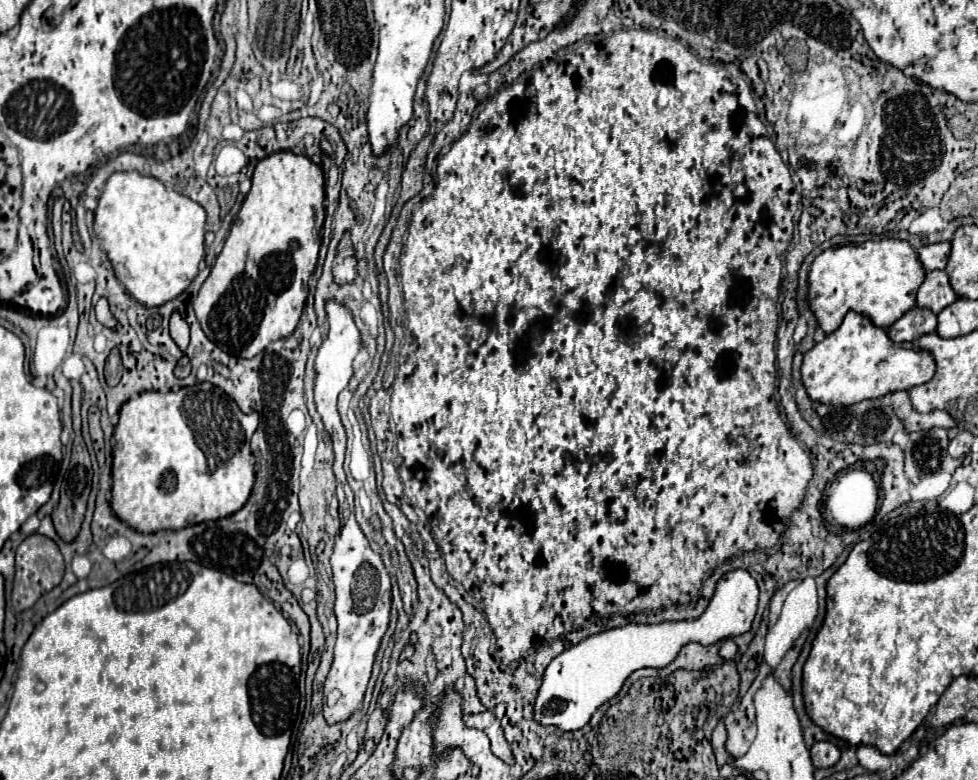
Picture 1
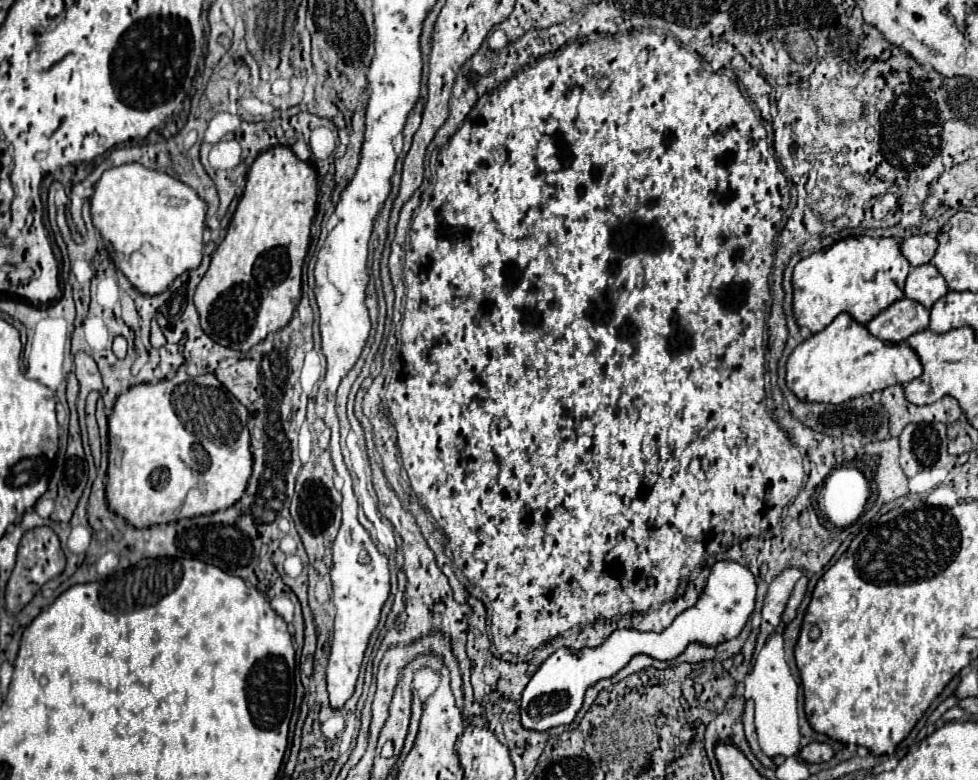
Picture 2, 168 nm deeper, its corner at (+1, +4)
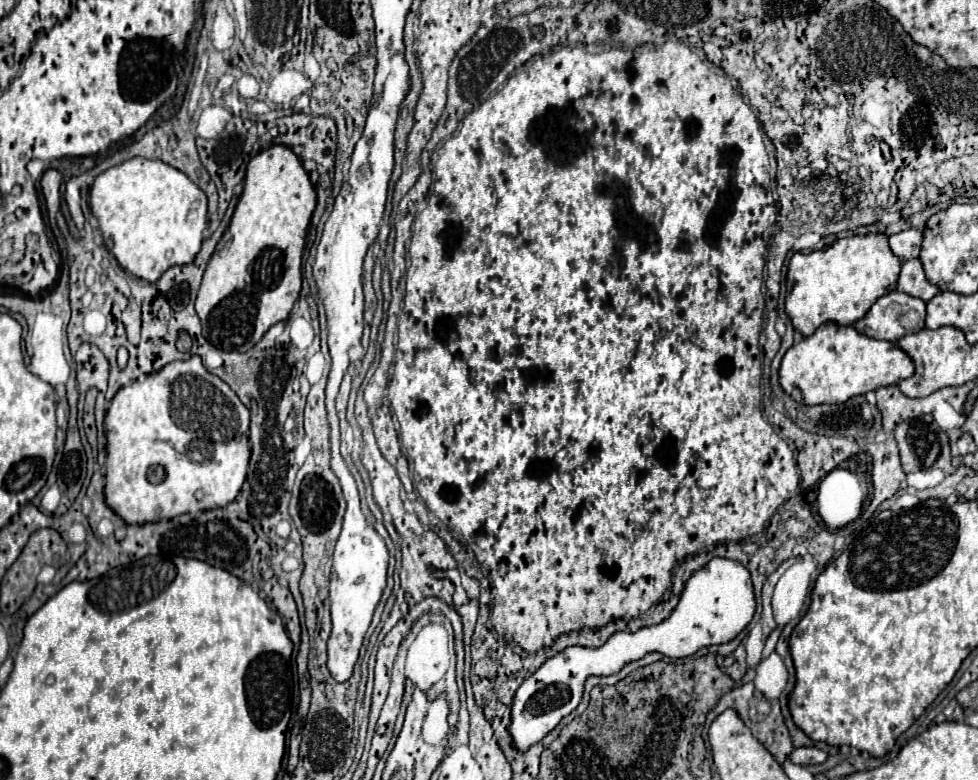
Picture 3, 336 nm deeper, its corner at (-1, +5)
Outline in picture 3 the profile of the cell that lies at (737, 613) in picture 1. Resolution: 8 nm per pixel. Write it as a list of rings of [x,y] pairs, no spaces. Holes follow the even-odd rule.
[[[714,557],[686,581],[680,603],[662,623],[654,627],[642,627],[636,633],[618,631],[598,649],[580,645],[566,647],[562,653],[550,657],[534,675],[530,675],[516,691],[512,703],[510,733],[514,745],[520,751],[526,751],[546,737],[566,715],[570,715],[580,705],[582,687],[590,675],[614,675],[626,663],[638,661],[654,651],[670,659],[680,659],[696,653],[702,647],[728,643],[752,621],[754,607],[756,601],[748,569],[740,561]]]

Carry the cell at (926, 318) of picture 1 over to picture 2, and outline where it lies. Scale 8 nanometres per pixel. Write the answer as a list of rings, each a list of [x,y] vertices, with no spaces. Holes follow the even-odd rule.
[[[902,298],[882,310],[874,320],[866,324],[866,328],[872,336],[896,344],[920,330],[926,330],[928,320],[930,312],[922,304],[910,298]]]

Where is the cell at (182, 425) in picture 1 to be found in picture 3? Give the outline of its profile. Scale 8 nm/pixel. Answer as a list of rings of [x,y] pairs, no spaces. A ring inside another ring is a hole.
[[[198,355],[186,361],[168,363],[144,381],[124,385],[109,402],[104,427],[108,437],[106,457],[106,503],[128,525],[144,525],[158,519],[172,519],[192,511],[226,507],[242,489],[246,479],[248,447],[248,409],[238,395],[202,367]]]

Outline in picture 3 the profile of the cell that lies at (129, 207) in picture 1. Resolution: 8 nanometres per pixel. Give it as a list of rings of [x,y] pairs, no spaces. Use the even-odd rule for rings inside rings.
[[[144,157],[100,173],[90,189],[90,209],[120,267],[148,283],[156,283],[174,265],[194,263],[208,223],[206,195],[178,169]]]

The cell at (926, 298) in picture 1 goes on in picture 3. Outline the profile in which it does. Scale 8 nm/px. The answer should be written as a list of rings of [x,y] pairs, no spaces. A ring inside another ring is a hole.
[[[910,259],[902,265],[902,273],[898,279],[898,291],[904,291],[922,301],[930,301],[940,291],[940,287],[926,279],[920,259]]]

